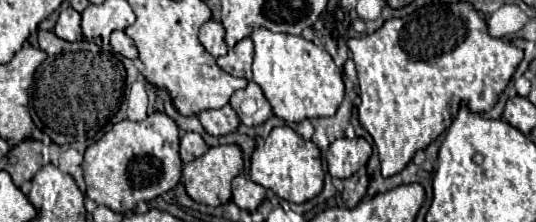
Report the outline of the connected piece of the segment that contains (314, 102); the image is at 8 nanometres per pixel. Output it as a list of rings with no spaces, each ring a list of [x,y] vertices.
[[[264,27],[254,29],[254,81],[262,87],[276,117],[288,123],[300,123],[304,119],[332,117],[344,99],[344,83],[338,67],[328,51],[316,47],[304,37],[288,33],[272,33]]]

